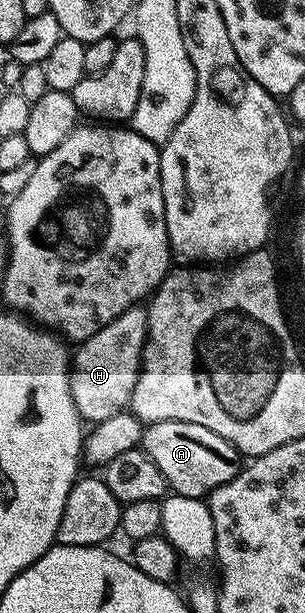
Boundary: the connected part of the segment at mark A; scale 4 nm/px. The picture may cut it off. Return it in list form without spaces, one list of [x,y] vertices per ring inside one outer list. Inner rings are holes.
[[[155,422],[148,425],[141,433],[139,445],[142,452],[159,466],[166,485],[176,495],[195,498],[208,497],[219,486],[231,482],[242,470],[241,452],[227,438],[219,438],[215,430],[207,430],[207,426],[195,426],[195,422]]]

